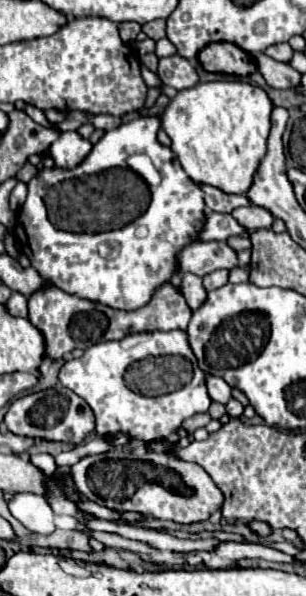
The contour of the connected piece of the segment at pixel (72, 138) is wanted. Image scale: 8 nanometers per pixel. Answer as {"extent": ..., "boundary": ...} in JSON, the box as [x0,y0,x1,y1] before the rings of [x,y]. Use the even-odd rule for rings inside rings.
{"extent":[51,132,93,168],"boundary":[[[61,132],[61,136],[51,144],[51,156],[59,168],[77,168],[85,156],[91,152],[93,144],[81,138],[77,132]]]}

